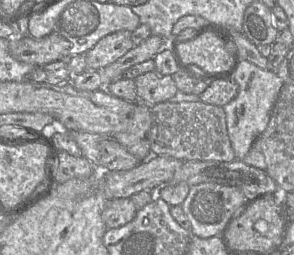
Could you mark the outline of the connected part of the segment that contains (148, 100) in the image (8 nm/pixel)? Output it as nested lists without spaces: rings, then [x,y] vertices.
[[[156,71],[138,76],[135,84],[139,102],[151,107],[168,101],[178,91],[172,76],[163,76]]]

